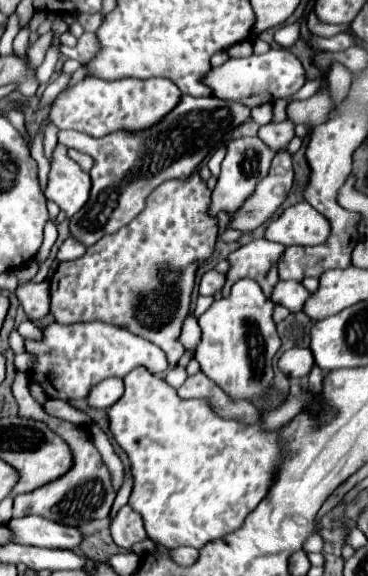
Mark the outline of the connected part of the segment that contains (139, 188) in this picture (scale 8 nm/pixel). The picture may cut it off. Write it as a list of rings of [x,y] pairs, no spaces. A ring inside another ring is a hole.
[[[181,96],[177,108],[173,108],[173,112],[169,112],[169,116],[165,116],[165,122],[161,124],[153,124],[153,128],[147,128],[145,132],[125,132],[125,130],[117,130],[111,132],[105,138],[91,138],[83,132],[77,130],[61,130],[59,132],[59,142],[75,148],[79,152],[85,152],[89,156],[95,158],[95,166],[91,168],[91,196],[87,200],[87,204],[69,220],[71,222],[71,236],[75,236],[77,240],[81,240],[85,246],[95,244],[99,238],[117,232],[119,228],[127,226],[143,208],[145,208],[145,200],[147,196],[165,180],[185,180],[189,176],[193,176],[199,168],[199,164],[205,160],[207,154],[213,152],[213,148],[229,134],[233,132],[239,124],[243,124],[249,118],[249,108],[231,100],[219,100],[213,96],[205,96],[205,98],[195,98],[195,96]]]

